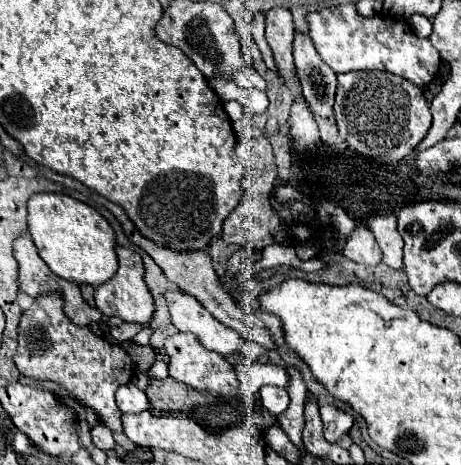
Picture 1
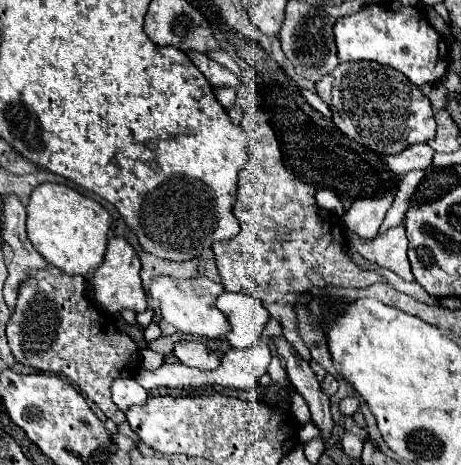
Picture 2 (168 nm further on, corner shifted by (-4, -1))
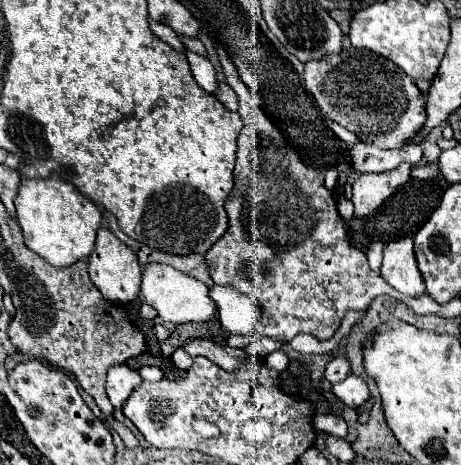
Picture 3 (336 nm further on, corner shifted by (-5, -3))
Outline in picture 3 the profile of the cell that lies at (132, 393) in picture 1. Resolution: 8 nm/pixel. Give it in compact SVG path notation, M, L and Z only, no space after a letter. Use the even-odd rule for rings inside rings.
M117 364L107 372L107 396L115 408L121 408L131 392L141 384L141 376L137 370L127 364Z

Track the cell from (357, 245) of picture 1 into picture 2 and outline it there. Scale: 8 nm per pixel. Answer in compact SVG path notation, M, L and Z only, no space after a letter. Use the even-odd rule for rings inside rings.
M390 190L390 192L386 192L382 196L376 196L376 198L356 200L344 216L344 222L346 222L348 230L358 234L360 240L376 238L380 234L382 220L386 216L388 208L392 206L394 194L396 194L396 190Z

